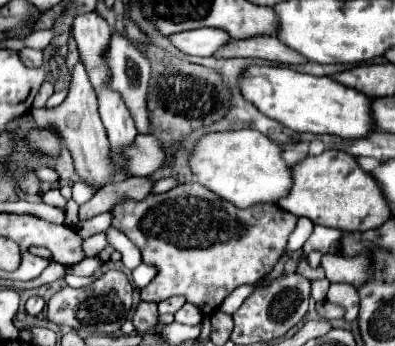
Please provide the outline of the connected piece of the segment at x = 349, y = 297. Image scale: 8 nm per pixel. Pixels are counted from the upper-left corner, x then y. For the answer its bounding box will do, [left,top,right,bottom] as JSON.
[326,284,358,320]

